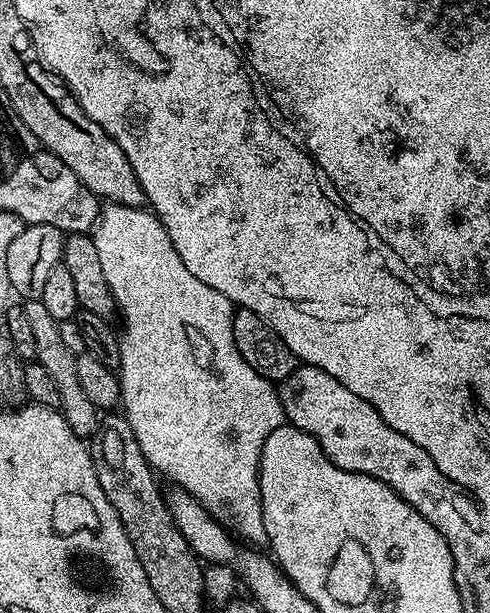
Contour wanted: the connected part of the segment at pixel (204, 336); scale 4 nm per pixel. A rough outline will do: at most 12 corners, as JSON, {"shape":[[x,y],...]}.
{"shape":[[149,209],[92,237],[122,313],[120,410],[167,474],[265,543],[284,425],[228,296]]}

